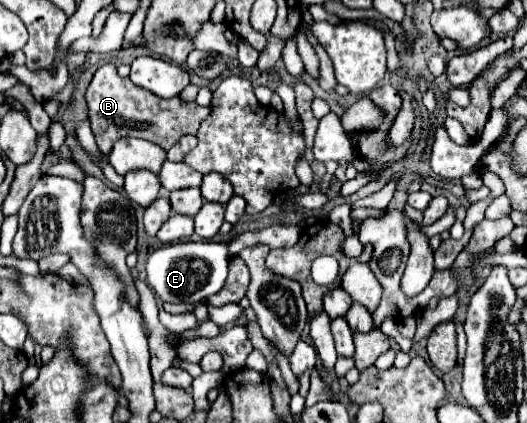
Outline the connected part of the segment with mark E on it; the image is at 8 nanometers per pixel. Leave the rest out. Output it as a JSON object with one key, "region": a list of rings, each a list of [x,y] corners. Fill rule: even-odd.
{"region":[[[174,242],[156,248],[148,262],[148,284],[162,302],[194,304],[216,294],[228,274],[226,242]]]}

